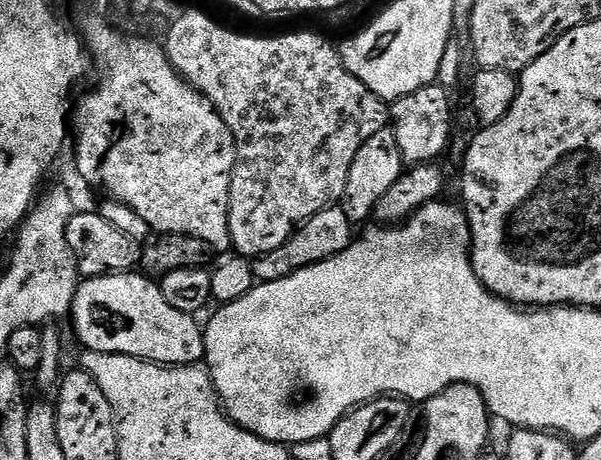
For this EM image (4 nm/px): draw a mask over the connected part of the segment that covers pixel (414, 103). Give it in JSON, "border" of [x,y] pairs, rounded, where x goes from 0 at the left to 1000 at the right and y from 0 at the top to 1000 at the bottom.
{"border":[[[719,185],[699,191],[671,213],[654,215],[649,230],[649,265],[666,313],[671,354],[700,361],[704,352],[729,352],[734,335],[744,333],[755,283],[755,239],[749,233],[750,198],[737,187]]]}

